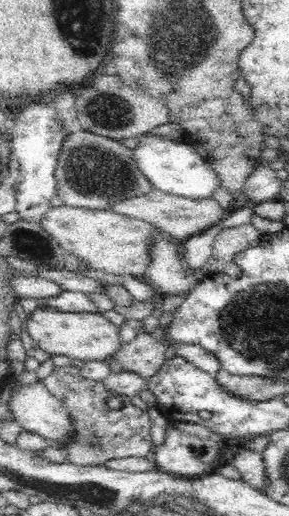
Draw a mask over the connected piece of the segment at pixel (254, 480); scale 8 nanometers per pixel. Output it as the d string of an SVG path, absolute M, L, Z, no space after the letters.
M239 448L233 458L231 458L231 466L237 468L237 472L241 474L241 479L251 488L263 491L267 486L267 473L265 473L264 452L255 452L249 448Z

